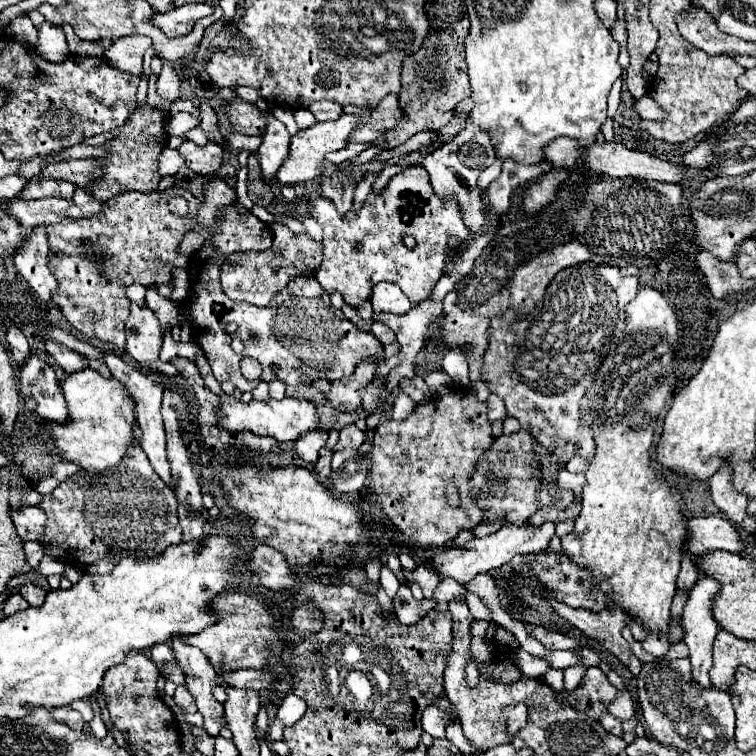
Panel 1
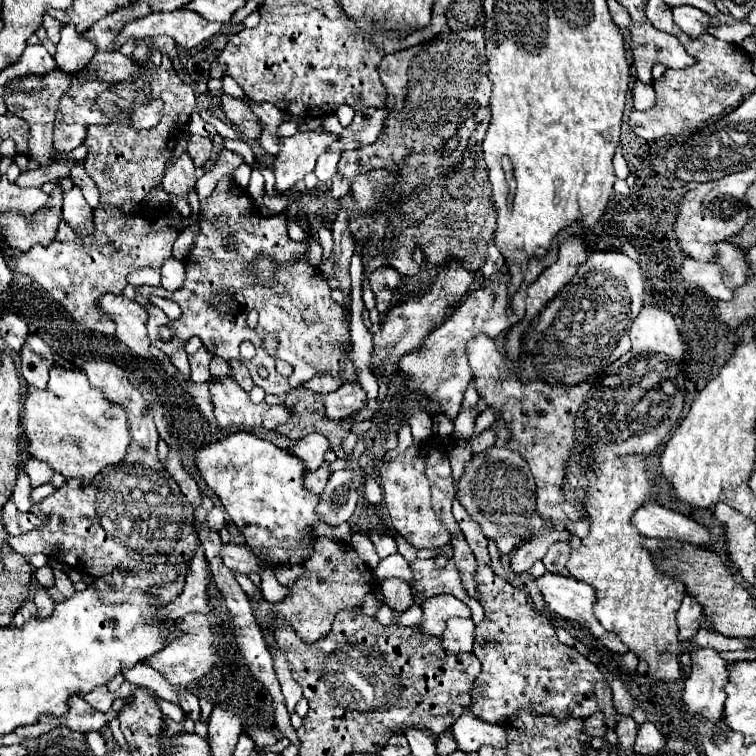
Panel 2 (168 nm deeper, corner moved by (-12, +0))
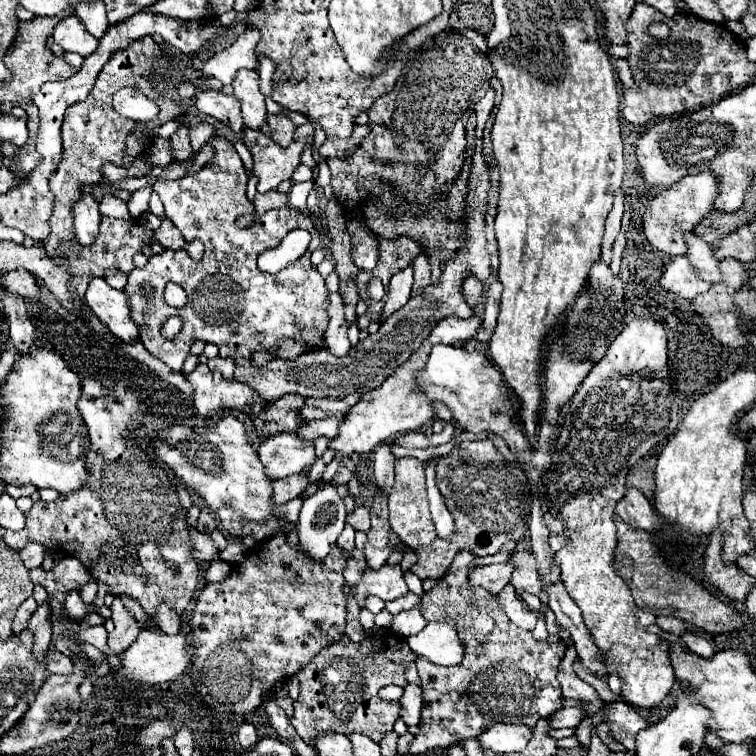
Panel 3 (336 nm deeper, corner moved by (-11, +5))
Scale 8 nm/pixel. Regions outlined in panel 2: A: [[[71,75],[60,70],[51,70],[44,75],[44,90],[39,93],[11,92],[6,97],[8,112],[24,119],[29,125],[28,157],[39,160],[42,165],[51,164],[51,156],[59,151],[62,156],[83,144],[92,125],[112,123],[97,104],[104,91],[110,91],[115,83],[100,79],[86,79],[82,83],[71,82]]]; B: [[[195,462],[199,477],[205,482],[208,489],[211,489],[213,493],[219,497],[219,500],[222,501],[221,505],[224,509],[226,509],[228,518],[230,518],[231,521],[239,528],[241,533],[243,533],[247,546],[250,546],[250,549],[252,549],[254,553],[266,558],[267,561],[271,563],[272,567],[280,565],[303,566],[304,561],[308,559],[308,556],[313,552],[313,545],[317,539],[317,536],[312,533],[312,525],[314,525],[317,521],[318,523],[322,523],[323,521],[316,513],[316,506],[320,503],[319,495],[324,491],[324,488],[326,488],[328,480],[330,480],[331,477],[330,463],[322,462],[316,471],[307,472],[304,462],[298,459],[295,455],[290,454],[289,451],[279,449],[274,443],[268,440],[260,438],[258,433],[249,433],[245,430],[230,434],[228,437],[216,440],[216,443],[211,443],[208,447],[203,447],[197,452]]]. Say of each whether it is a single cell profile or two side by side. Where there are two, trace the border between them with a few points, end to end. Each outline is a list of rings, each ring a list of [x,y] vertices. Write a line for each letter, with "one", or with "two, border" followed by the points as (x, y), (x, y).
A: two, border (71, 82), (59, 99), (54, 113), (52, 145), (55, 150)
B: two, border (307, 472), (303, 478), (303, 483), (313, 493), (318, 495)

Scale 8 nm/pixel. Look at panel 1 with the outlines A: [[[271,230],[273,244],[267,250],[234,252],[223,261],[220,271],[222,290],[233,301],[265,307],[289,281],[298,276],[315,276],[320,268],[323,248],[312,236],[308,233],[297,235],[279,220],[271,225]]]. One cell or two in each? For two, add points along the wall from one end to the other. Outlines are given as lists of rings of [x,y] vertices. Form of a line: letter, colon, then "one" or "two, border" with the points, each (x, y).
A: one

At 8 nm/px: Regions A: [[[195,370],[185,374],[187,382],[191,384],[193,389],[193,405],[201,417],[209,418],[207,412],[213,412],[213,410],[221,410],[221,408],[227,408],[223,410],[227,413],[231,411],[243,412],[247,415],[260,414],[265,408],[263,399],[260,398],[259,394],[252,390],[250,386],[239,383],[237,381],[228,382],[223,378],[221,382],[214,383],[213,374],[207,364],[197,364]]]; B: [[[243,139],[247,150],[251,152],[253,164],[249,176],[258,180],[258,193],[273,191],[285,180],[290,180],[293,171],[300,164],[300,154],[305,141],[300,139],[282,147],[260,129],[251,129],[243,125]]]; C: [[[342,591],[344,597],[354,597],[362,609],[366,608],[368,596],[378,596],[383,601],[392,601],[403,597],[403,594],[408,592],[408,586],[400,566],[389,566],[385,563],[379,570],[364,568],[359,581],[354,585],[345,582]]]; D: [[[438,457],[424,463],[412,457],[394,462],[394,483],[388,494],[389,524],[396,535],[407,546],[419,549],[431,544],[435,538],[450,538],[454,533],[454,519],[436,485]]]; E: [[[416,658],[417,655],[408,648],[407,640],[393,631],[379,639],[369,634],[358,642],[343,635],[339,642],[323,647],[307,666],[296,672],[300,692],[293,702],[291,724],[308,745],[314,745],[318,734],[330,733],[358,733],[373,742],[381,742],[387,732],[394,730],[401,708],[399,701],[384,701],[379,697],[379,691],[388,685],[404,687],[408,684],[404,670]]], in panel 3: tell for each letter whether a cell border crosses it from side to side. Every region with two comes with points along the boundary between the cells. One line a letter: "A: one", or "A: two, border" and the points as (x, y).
A: one
B: one
C: one
D: two, border (424, 463), (425, 493), (427, 495), (431, 521), (437, 537)
E: one

